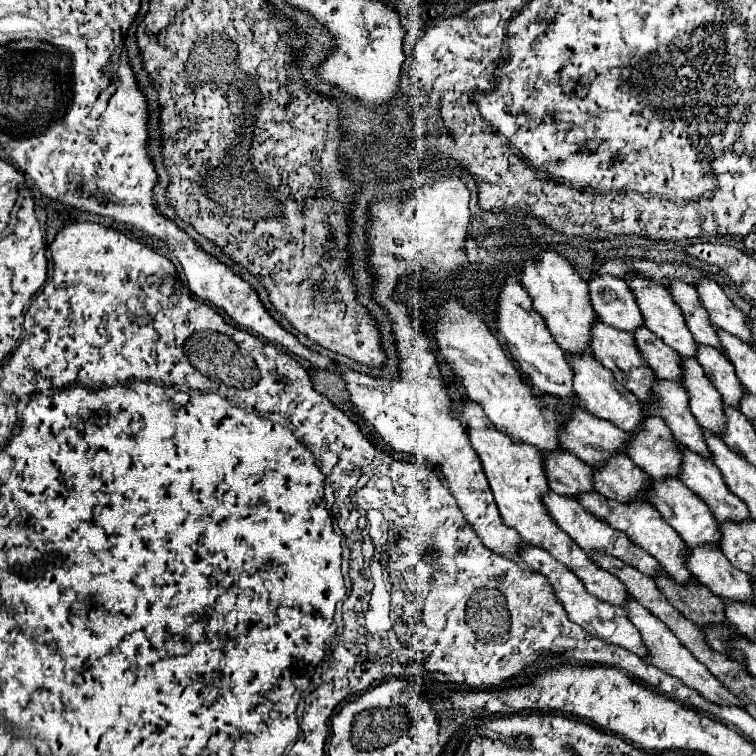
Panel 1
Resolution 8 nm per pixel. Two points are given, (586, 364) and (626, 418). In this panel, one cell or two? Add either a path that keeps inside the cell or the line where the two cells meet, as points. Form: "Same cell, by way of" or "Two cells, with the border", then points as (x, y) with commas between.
Same cell, by way of (612, 401)

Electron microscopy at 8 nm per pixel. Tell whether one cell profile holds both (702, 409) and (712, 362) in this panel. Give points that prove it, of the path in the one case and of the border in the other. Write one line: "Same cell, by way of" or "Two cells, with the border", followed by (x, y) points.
Two cells, with the border (695, 357), (697, 362), (703, 367), (709, 382), (716, 388), (716, 391), (719, 391), (724, 405)

